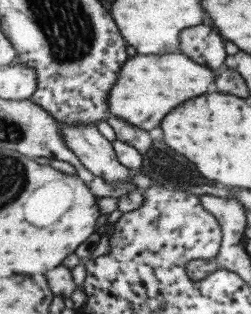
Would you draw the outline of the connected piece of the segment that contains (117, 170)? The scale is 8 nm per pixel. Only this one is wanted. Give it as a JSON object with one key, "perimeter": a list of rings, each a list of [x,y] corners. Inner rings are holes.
{"perimeter":[[[59,125],[69,151],[75,153],[84,169],[107,183],[129,181],[133,171],[116,160],[112,143],[99,134],[96,125]]]}

